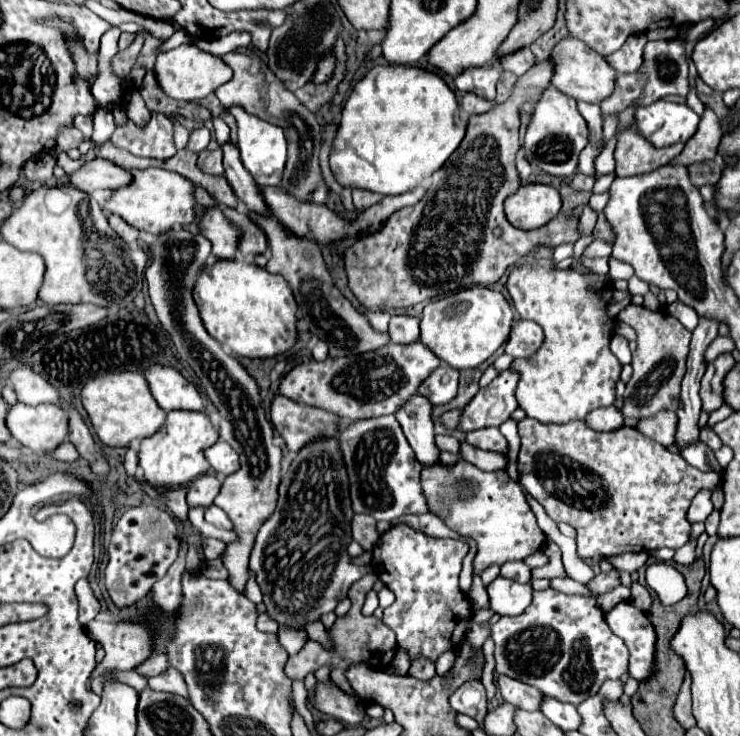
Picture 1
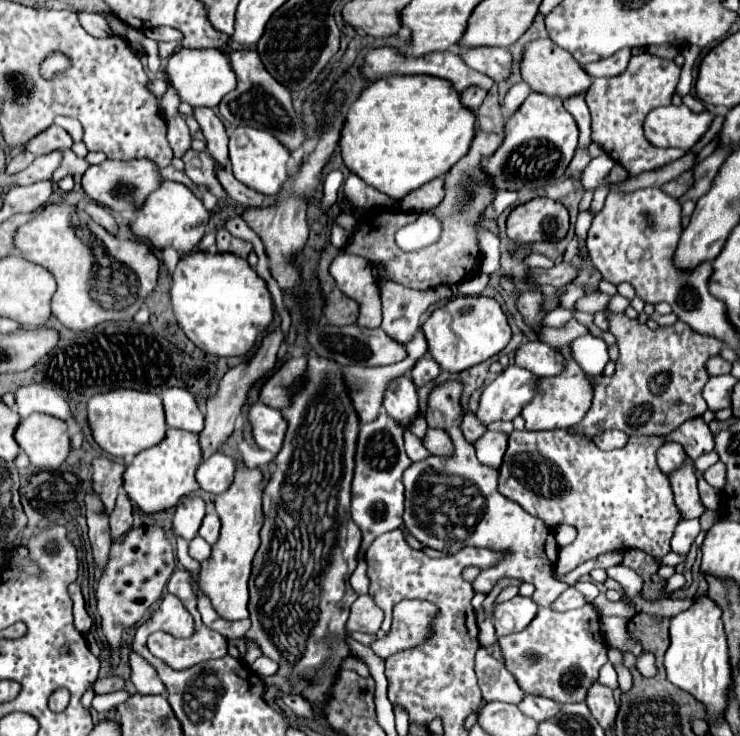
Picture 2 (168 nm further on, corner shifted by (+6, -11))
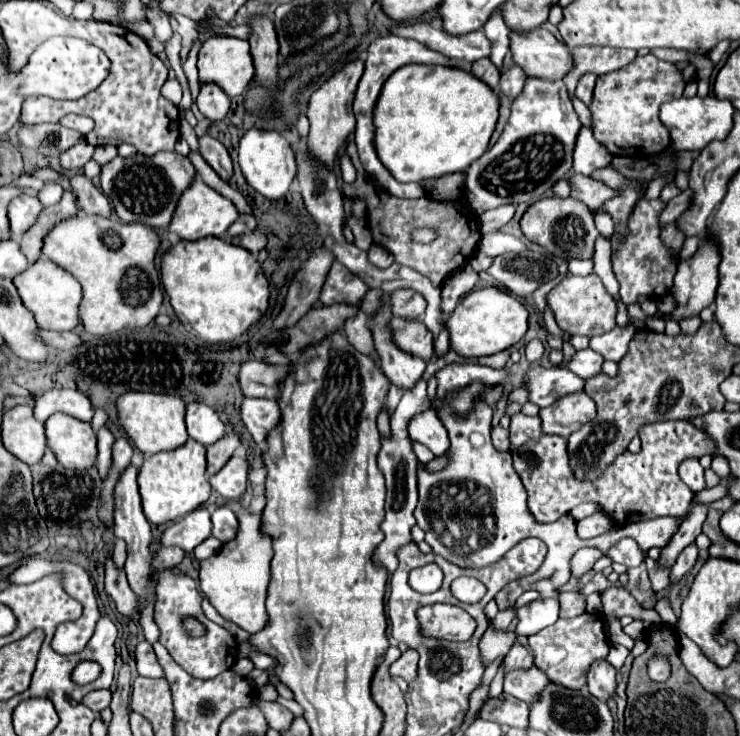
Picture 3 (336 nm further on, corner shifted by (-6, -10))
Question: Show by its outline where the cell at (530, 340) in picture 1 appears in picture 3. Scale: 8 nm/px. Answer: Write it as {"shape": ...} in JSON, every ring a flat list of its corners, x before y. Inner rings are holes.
{"shape":[[586,348,586,350,578,350,578,352,572,356,570,362,560,362,558,366,560,366,560,368,568,368,568,370,574,372,578,378,588,380,590,376,594,376,594,374,600,372,602,362,604,362,604,358,602,358,598,352]]}

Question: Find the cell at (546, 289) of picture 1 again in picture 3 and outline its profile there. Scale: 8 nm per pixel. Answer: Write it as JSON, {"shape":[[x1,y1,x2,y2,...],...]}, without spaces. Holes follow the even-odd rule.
{"shape":[[582,390,558,398,552,406,540,410,538,416,542,420,544,434,558,434,568,438,574,430,578,430,582,424,590,422,596,416,596,404]]}

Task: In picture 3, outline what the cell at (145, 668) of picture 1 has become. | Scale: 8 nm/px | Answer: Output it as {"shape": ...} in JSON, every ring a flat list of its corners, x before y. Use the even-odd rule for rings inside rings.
{"shape":[[92,690,88,696,84,696,84,704,88,708,92,708,94,712,100,712,104,708,108,708,112,700,112,692,110,690]]}

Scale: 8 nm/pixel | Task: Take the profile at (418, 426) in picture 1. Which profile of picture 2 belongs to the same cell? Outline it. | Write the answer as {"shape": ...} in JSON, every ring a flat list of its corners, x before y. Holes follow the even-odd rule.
{"shape":[[402,375,400,379,396,379,396,383,392,383,392,387,388,387,388,395,384,397,384,409,390,417,402,423,404,429,408,429,410,421,418,411,416,385,412,383,410,375]]}

